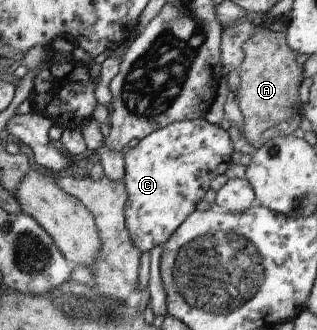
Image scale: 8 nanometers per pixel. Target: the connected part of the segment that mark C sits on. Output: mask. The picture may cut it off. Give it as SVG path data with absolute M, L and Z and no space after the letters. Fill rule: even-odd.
M199 120L175 121L147 134L124 155L123 184L127 192L124 219L133 246L142 254L154 247L162 247L181 222L195 212L196 204L203 200L209 183L229 167L233 147L226 130L216 124Z

